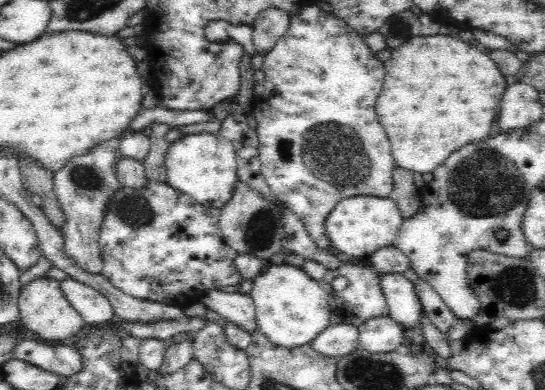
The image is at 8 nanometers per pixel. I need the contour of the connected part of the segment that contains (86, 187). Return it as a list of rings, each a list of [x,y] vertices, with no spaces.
[[[117,137],[111,140],[106,140],[104,143],[93,147],[89,154],[80,157],[73,157],[68,160],[68,163],[54,174],[54,188],[63,215],[65,216],[65,224],[60,230],[60,234],[64,239],[64,248],[67,257],[71,258],[84,272],[94,275],[102,274],[103,262],[101,259],[101,252],[97,247],[97,240],[100,238],[100,227],[103,223],[105,210],[109,203],[112,194],[120,188],[119,181],[115,178],[115,164],[119,158],[119,139]]]

